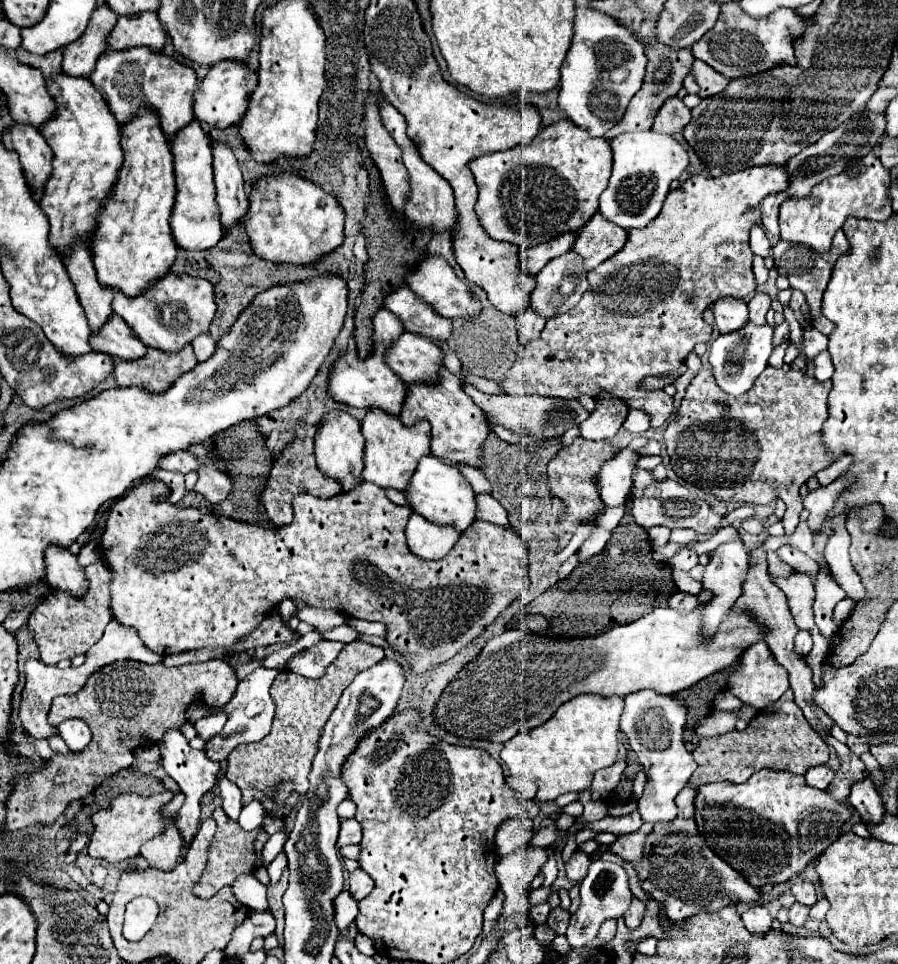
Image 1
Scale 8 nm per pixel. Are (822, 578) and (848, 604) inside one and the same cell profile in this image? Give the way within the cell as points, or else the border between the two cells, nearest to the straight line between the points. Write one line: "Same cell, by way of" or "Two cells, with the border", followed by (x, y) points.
Two cells, with the border (838, 626), (835, 623), (835, 621), (833, 621), (834, 608), (835, 605), (839, 603), (839, 601), (842, 601), (845, 597), (848, 596)

